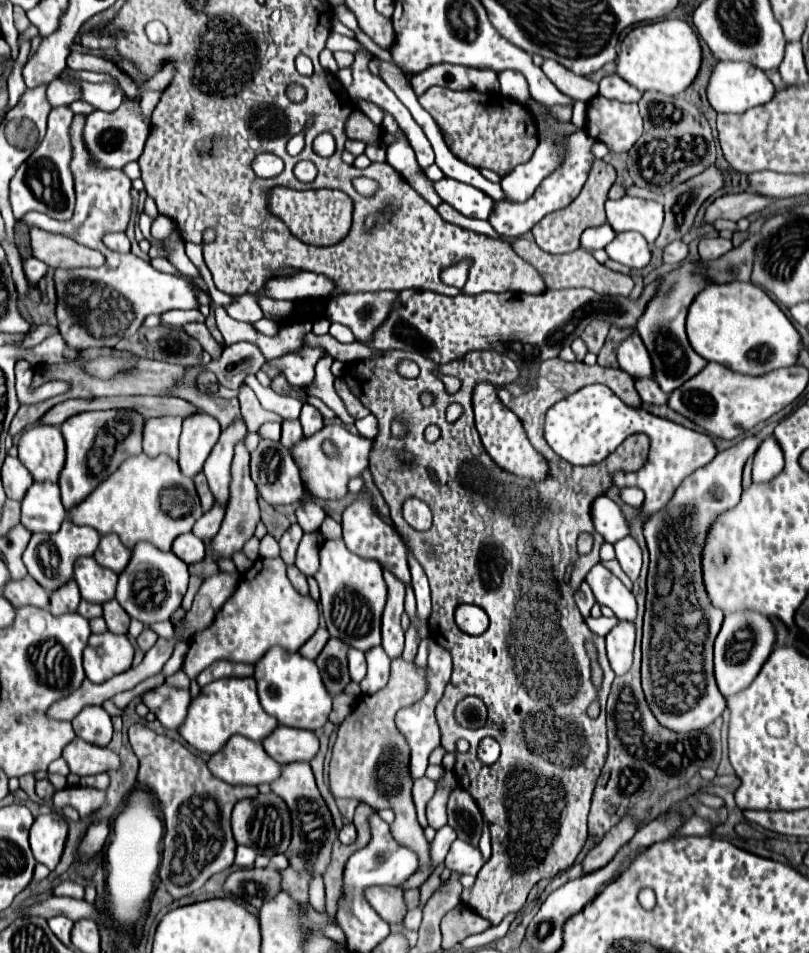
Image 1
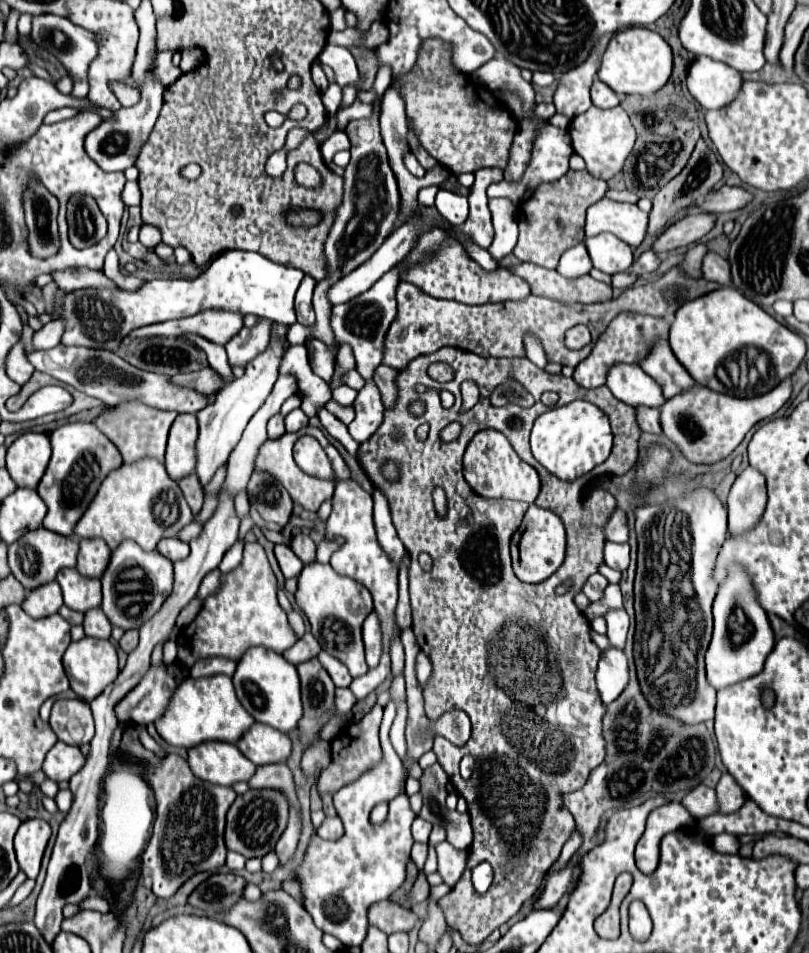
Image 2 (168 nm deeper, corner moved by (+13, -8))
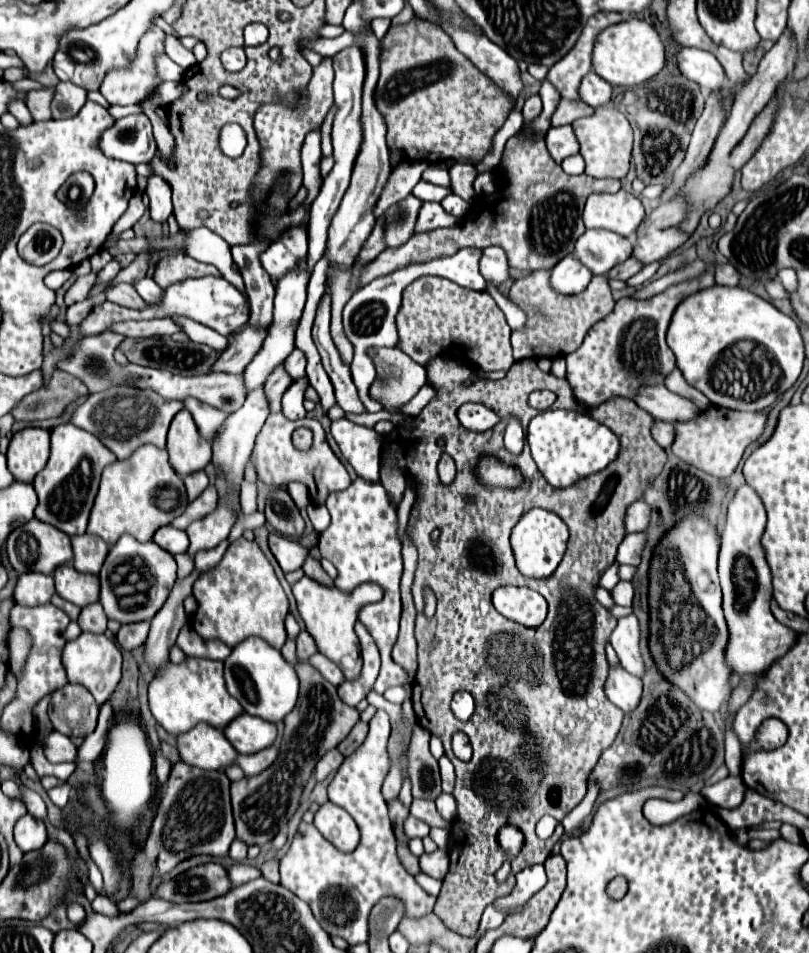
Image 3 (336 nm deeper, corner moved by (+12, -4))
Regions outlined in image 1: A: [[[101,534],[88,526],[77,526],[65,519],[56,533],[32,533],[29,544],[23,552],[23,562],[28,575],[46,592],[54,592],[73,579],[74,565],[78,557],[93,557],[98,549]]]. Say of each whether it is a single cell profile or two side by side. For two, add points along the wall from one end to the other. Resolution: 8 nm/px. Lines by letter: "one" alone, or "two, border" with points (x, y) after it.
A: one

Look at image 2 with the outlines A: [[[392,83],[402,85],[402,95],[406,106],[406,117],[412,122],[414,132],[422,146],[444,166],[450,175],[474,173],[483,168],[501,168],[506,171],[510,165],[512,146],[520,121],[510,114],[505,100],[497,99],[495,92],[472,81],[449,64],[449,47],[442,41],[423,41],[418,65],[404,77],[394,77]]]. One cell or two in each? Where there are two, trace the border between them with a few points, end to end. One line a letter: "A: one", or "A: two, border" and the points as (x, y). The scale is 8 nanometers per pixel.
A: one

